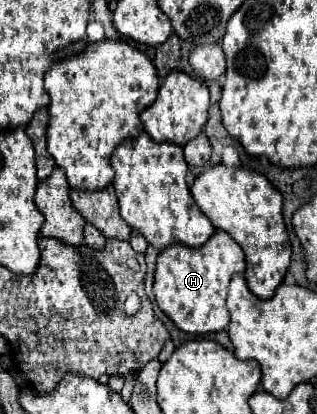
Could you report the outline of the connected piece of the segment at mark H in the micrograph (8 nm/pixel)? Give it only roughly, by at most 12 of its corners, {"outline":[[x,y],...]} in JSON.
{"outline":[[217,230],[201,248],[169,246],[153,294],[187,334],[221,332],[241,246]]}

